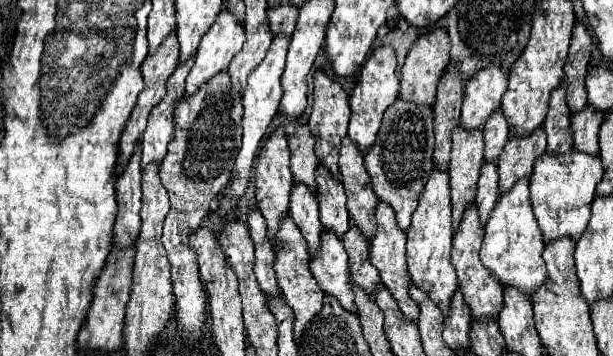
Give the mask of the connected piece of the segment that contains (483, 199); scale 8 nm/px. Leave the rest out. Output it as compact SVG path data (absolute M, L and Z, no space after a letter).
M485 163L481 169L481 177L477 183L477 211L479 211L479 219L483 225L487 225L489 215L497 203L499 197L499 189L497 189L497 165L495 163Z

